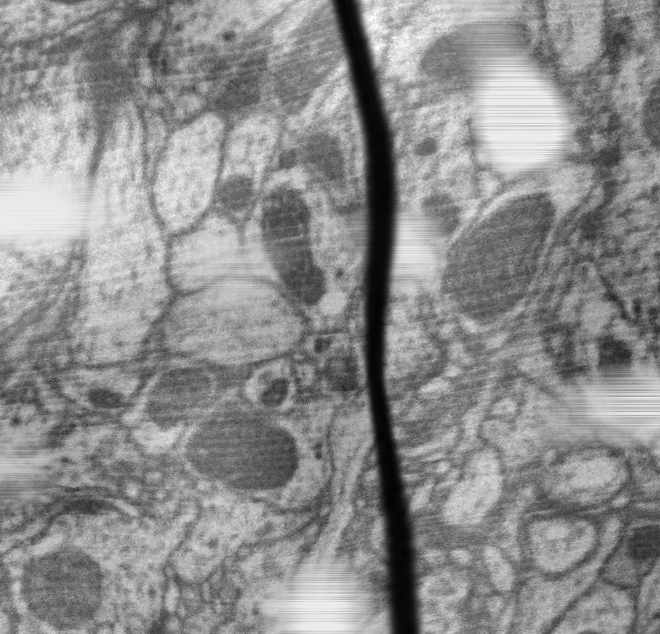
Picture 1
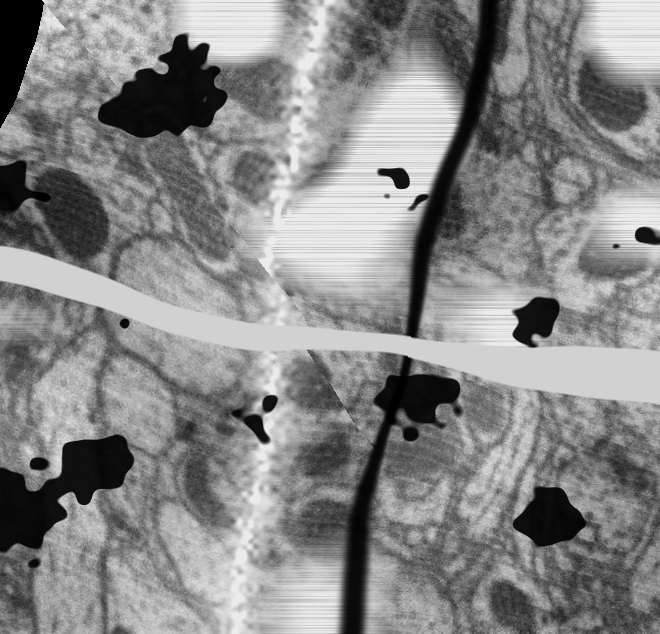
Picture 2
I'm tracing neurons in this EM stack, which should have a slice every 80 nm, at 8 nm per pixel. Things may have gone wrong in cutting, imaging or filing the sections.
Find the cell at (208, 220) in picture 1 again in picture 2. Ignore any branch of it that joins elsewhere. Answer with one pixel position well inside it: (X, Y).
(137, 409)

